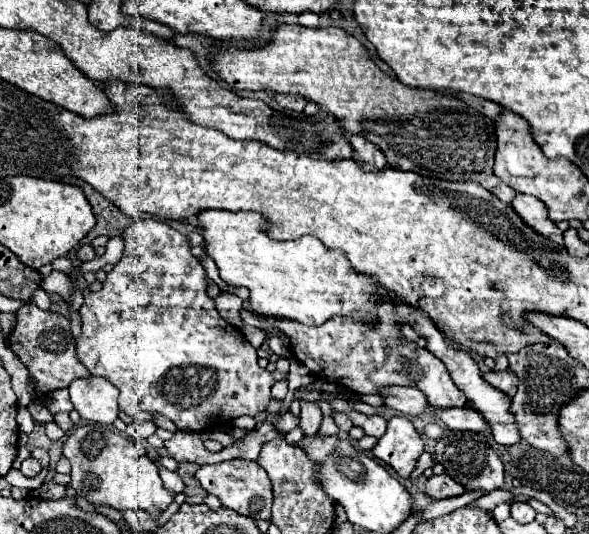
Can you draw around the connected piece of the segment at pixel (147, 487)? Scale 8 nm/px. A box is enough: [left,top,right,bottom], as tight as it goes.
[64,424,174,518]

